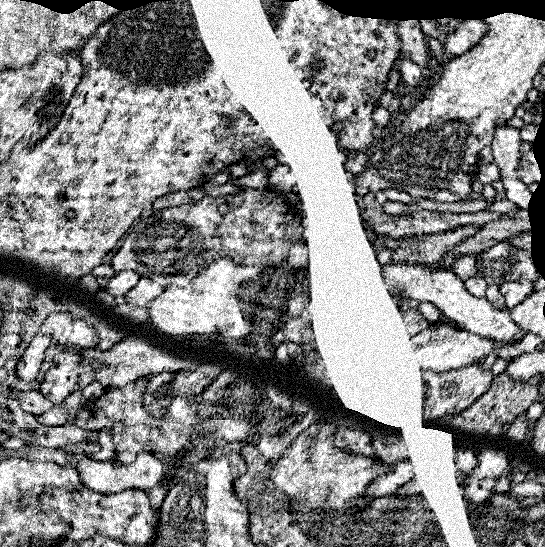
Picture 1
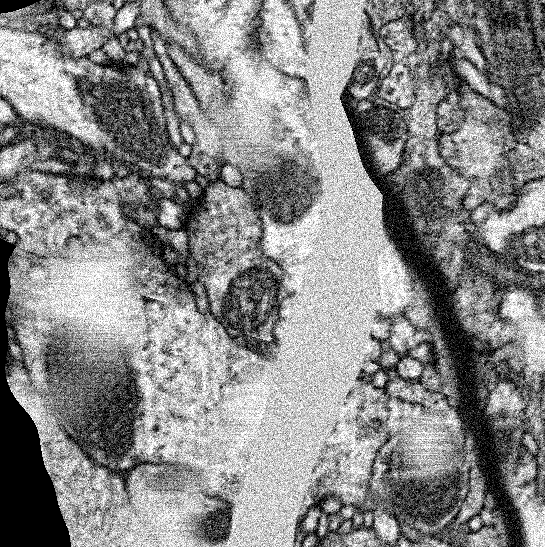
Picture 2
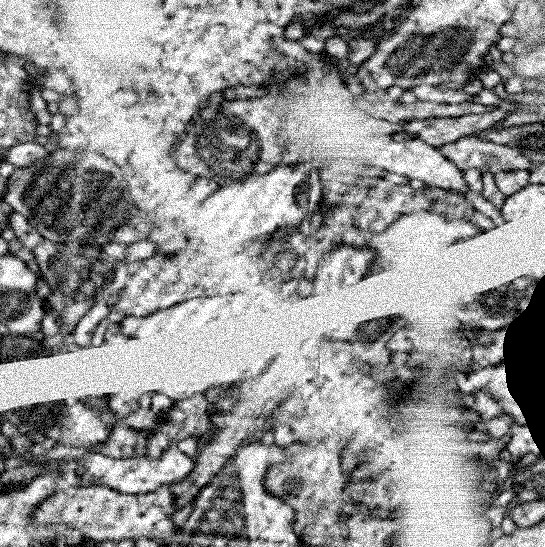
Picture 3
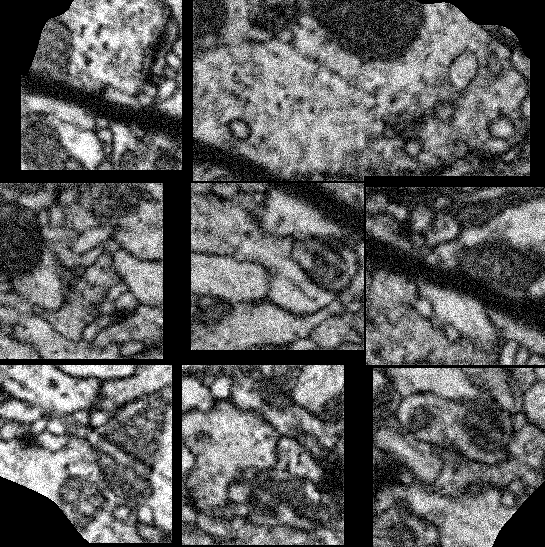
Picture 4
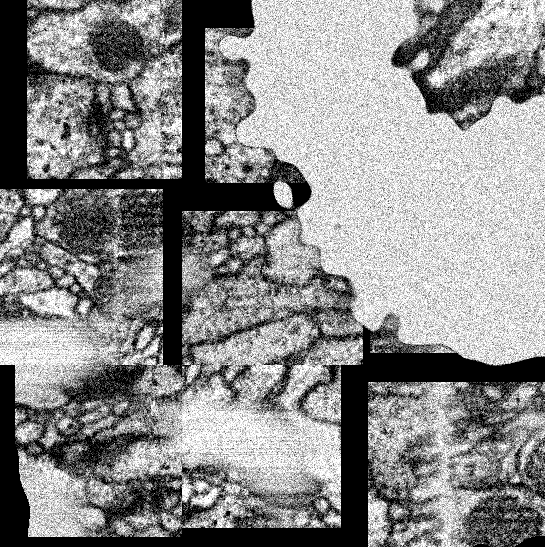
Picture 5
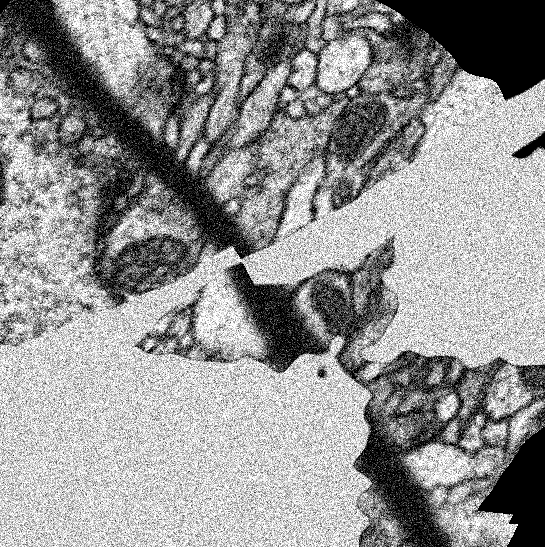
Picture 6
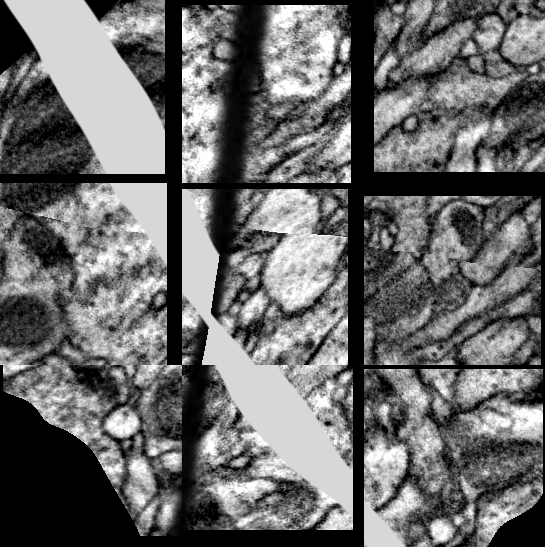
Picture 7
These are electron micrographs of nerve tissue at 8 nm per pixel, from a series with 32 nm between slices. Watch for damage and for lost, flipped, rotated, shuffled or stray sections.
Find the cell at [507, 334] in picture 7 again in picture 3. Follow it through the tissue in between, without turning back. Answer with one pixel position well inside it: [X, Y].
[319, 483]

